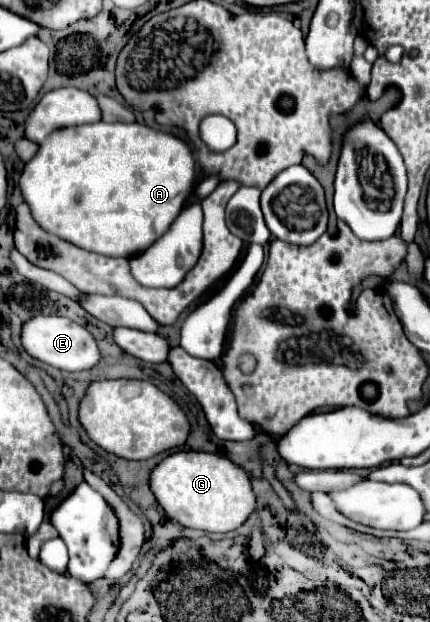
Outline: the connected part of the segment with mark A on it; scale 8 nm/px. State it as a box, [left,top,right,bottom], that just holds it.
[21,123,197,257]

